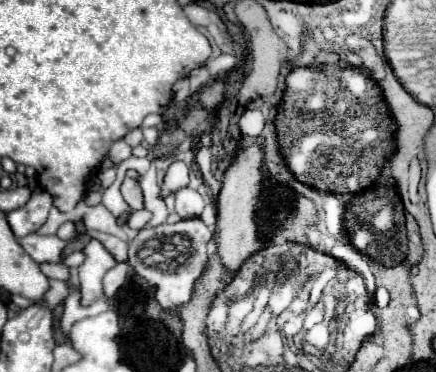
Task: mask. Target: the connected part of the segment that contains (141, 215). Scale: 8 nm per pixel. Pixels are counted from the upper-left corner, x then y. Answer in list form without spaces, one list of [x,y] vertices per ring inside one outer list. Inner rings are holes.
[[[139,210],[138,212],[133,212],[128,219],[128,226],[132,229],[141,230],[145,228],[150,219],[152,218],[152,214],[147,210]]]

